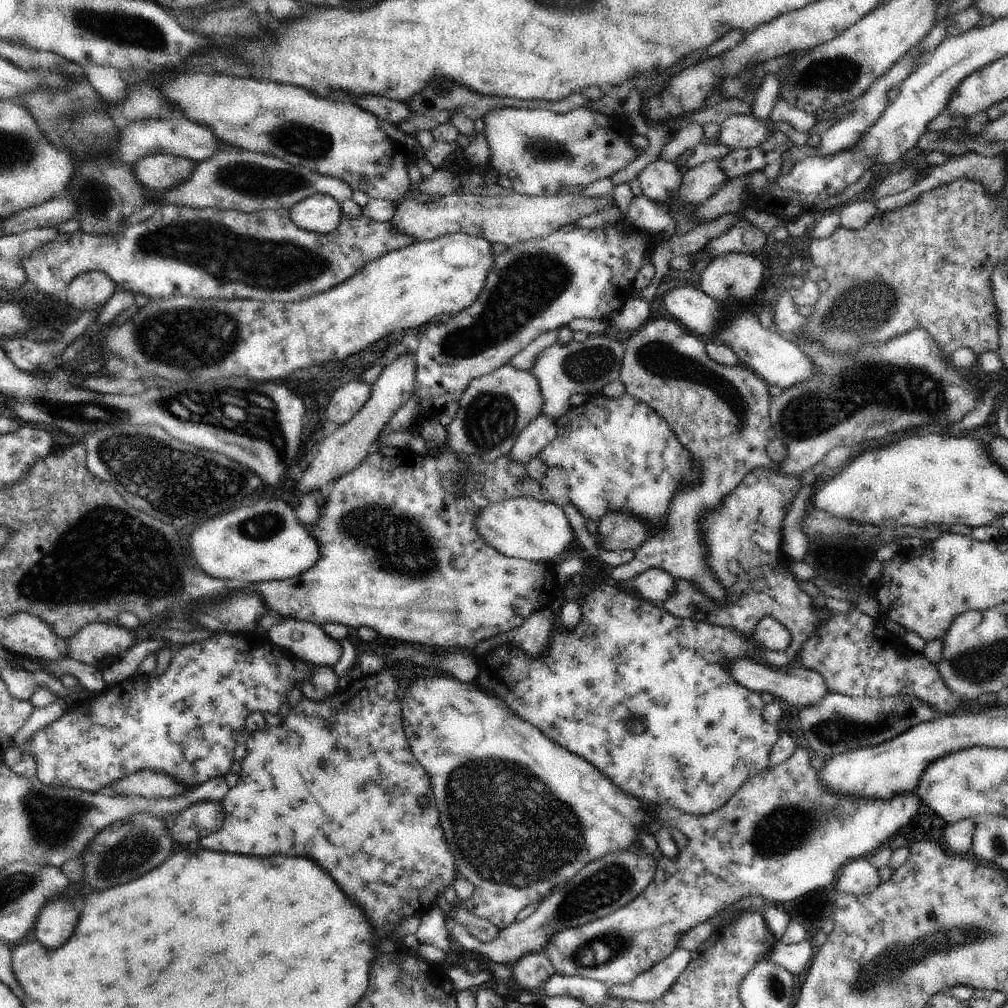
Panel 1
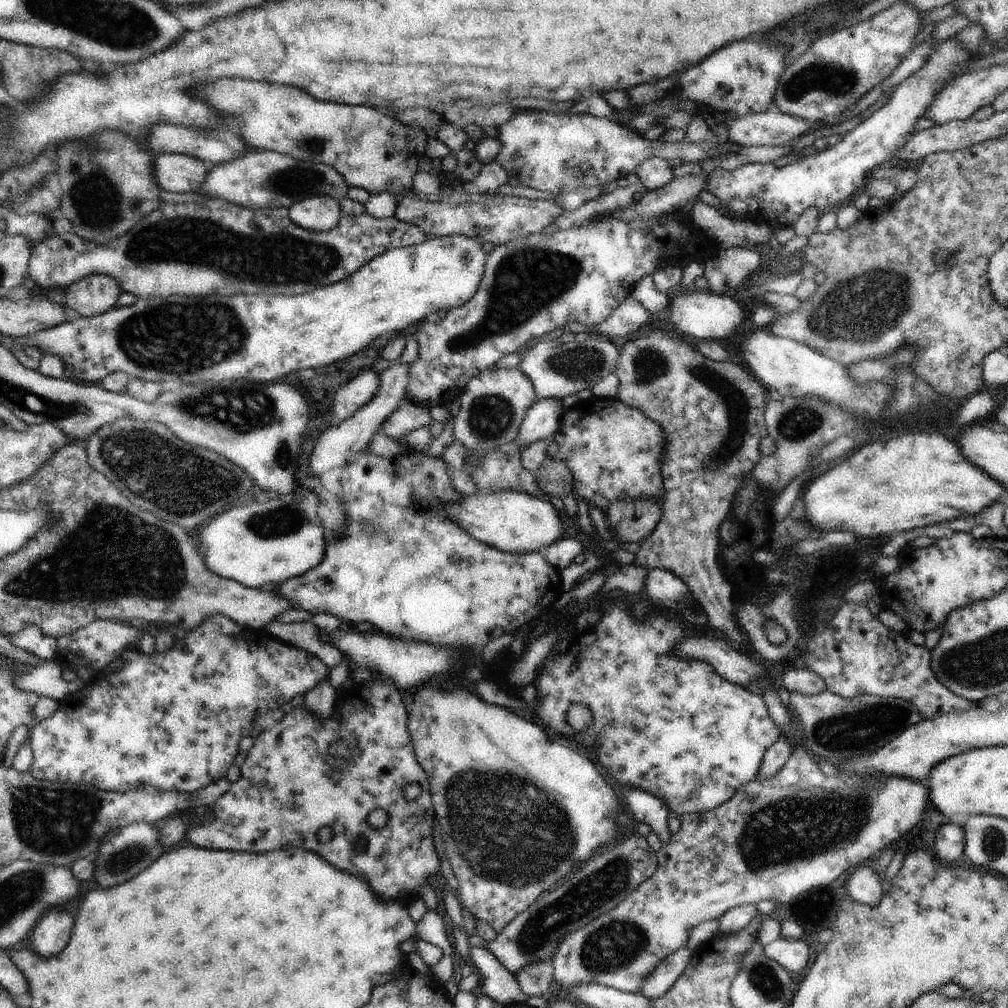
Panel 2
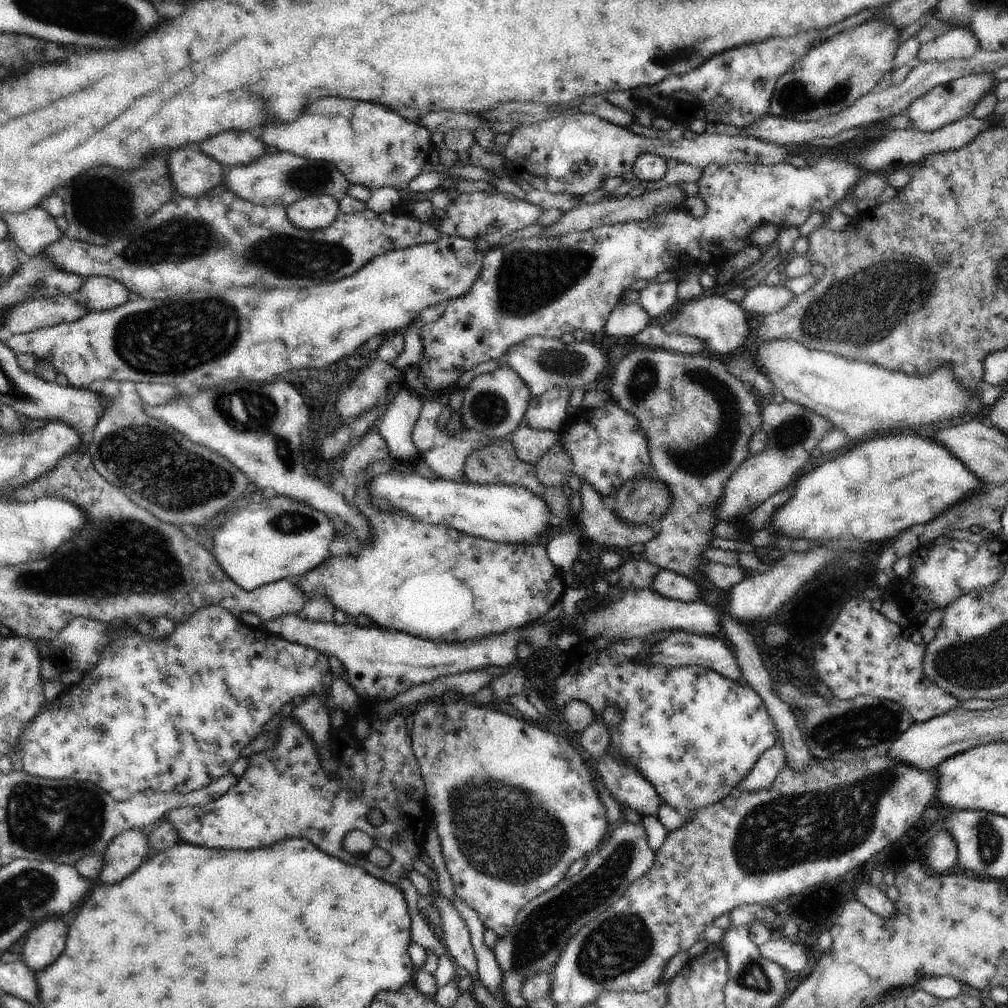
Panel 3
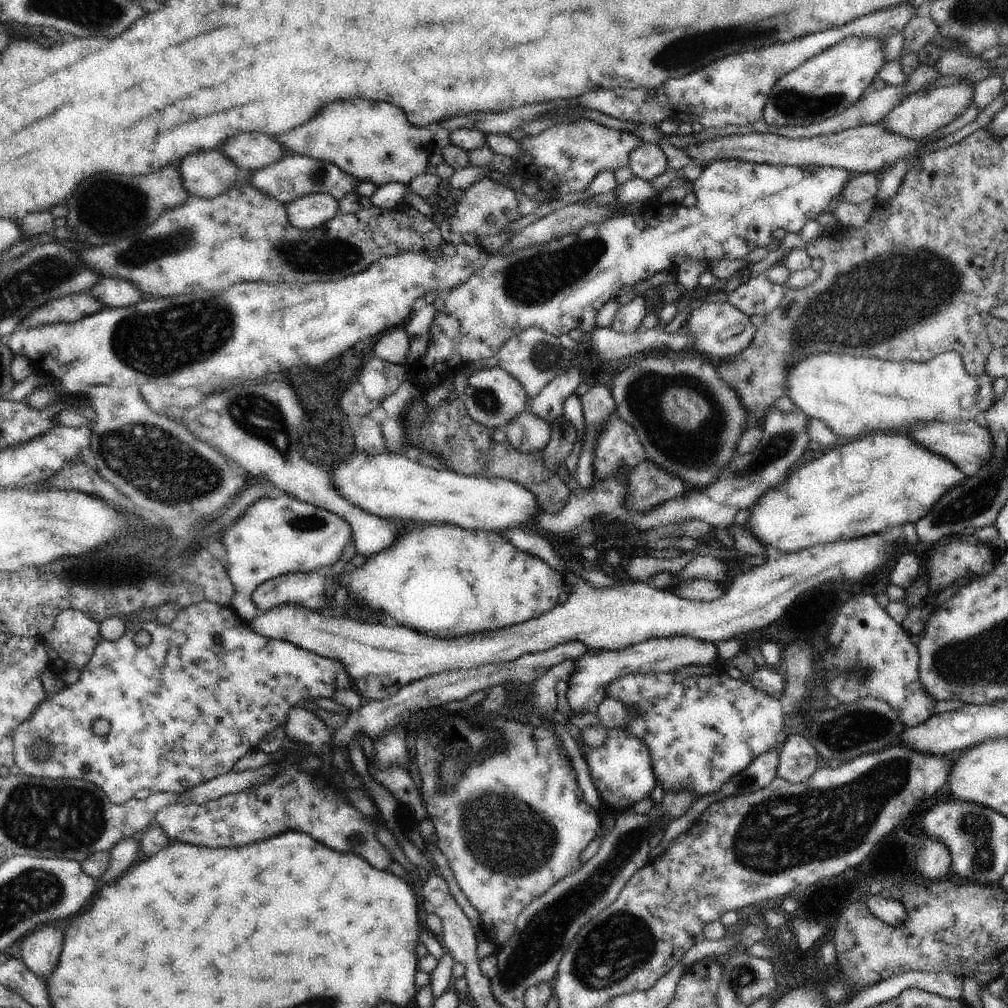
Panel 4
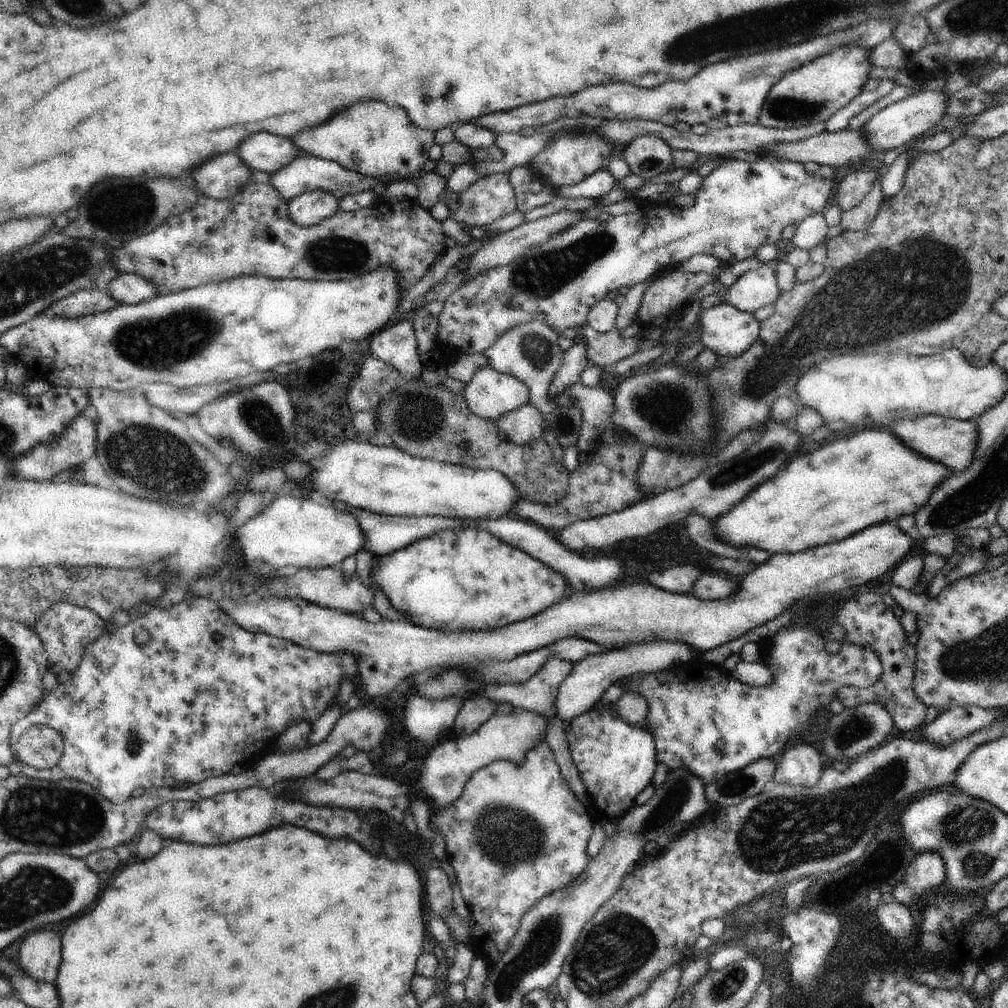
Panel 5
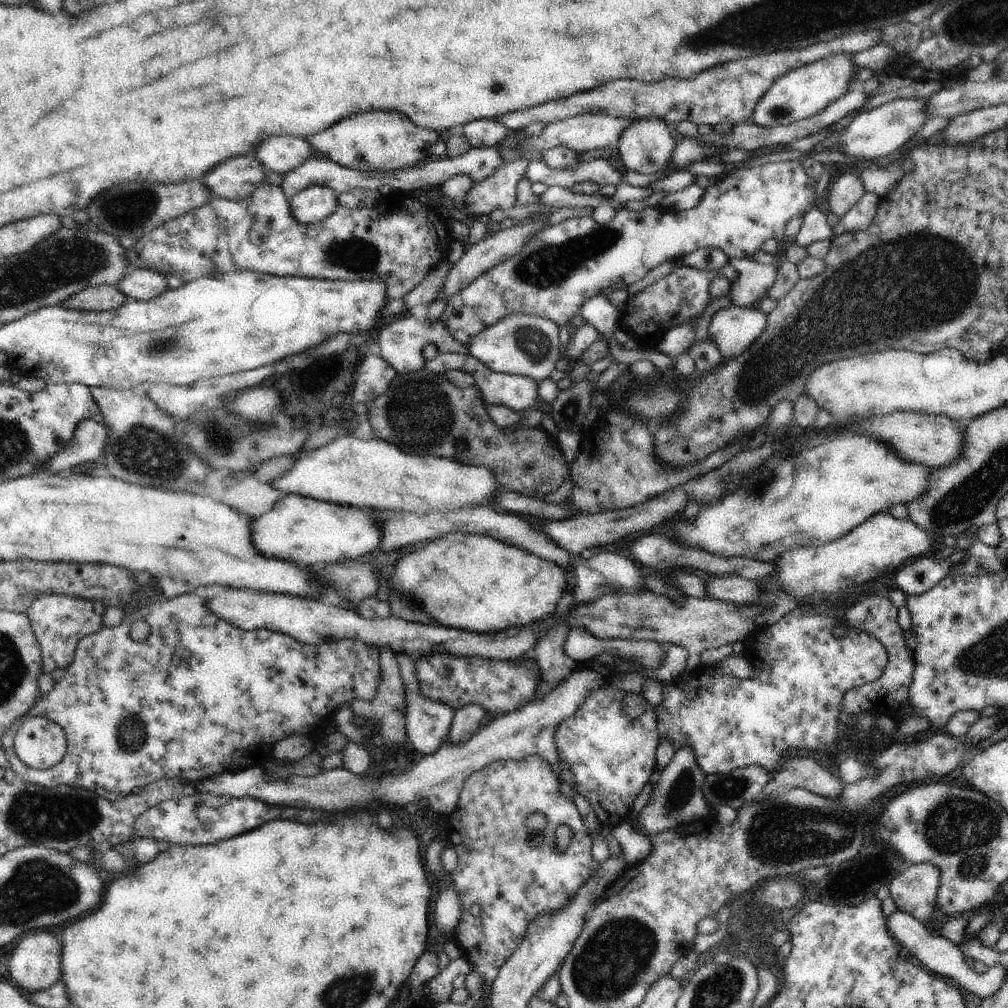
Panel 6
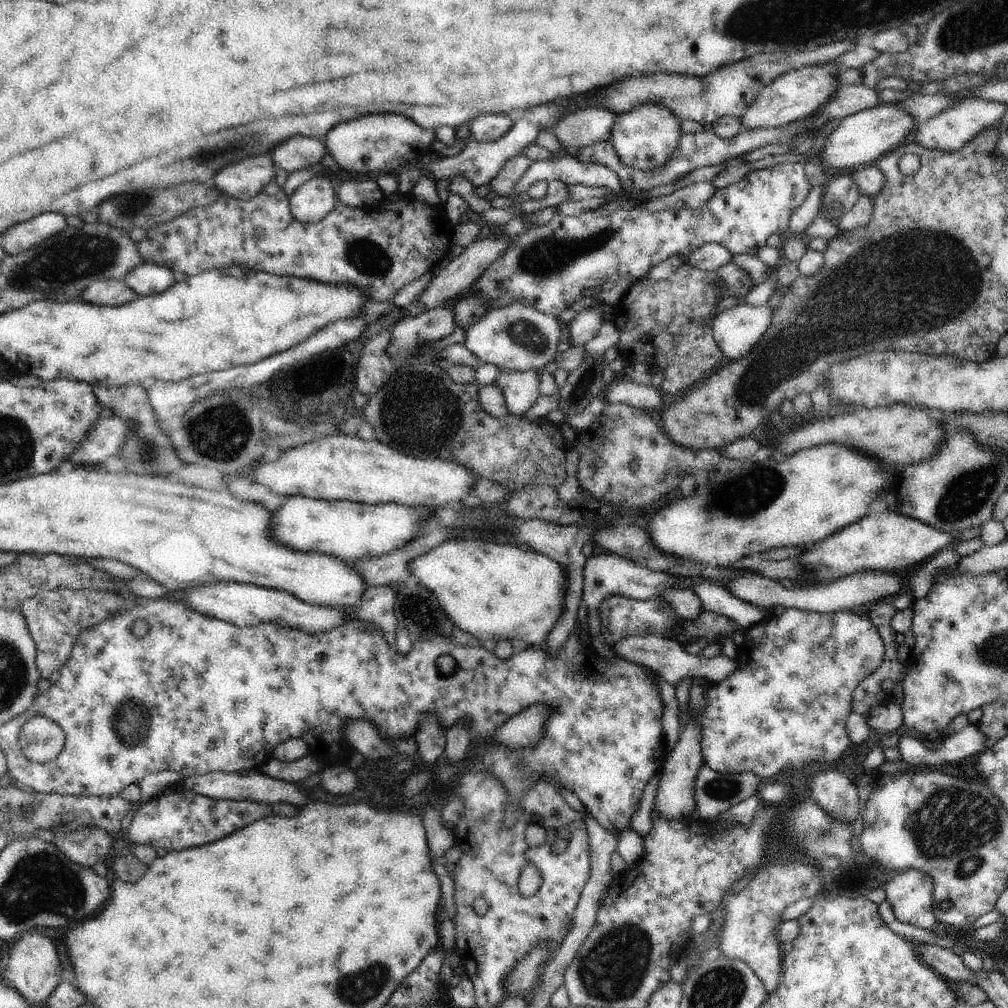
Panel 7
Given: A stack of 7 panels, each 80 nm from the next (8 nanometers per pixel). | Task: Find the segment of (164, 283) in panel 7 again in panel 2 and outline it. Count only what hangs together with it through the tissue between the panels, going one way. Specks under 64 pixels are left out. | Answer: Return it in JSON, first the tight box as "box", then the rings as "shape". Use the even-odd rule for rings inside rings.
{"box":[63,274,123,317],"shape":[[[91,274],[73,282],[63,292],[68,308],[82,317],[103,315],[114,308],[123,291],[108,275]]]}

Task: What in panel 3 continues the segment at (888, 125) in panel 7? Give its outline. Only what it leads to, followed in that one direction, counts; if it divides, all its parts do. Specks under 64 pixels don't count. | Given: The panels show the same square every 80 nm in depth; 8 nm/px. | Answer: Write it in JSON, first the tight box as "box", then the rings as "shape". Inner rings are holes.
{"box":[905,73,999,132],"shape":[[[974,73],[954,79],[946,84],[938,85],[913,100],[909,108],[905,110],[906,114],[914,121],[915,125],[912,129],[930,132],[970,115],[978,101],[991,91],[994,91],[998,83],[999,81],[992,73]]]}

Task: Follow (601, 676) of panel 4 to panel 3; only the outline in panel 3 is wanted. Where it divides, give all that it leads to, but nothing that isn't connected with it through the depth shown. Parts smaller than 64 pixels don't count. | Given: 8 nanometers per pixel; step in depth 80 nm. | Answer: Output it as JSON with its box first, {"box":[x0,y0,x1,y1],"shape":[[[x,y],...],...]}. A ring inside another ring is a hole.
{"box":[648,631,743,681],"shape":[[[684,631],[672,632],[671,635],[662,641],[662,644],[658,644],[650,658],[648,658],[648,664],[662,664],[662,666],[690,666],[690,665],[700,665],[713,671],[718,672],[723,677],[731,678],[735,681],[740,681],[740,677],[743,676],[740,670],[737,656],[734,654],[732,647],[729,645],[726,639],[722,636],[716,635],[699,635],[687,633]]]}

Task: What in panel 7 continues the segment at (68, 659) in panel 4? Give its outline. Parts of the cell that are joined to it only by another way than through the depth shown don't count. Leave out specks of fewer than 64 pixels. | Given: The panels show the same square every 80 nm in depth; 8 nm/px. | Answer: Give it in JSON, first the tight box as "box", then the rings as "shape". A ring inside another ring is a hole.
{"box":[20,589,124,678],"shape":[[[54,589],[38,591],[36,596],[26,599],[20,609],[25,616],[28,630],[36,643],[35,660],[42,678],[50,678],[52,672],[60,670],[70,658],[76,637],[81,630],[96,626],[110,618],[112,612],[124,609],[124,598],[119,592],[96,589]]]}

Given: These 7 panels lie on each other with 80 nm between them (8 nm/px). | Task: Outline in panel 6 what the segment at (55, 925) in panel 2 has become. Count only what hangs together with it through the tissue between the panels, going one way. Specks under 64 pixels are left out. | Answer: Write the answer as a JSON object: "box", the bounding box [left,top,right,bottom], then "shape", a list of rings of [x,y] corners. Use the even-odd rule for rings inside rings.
{"box":[10,930,61,993],"shape":[[[38,930],[20,938],[10,958],[10,976],[22,991],[33,993],[61,980],[61,950],[49,930]]]}

